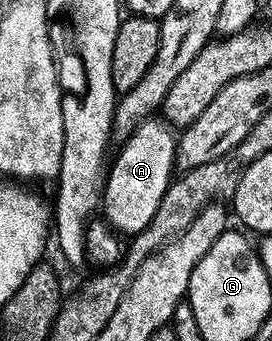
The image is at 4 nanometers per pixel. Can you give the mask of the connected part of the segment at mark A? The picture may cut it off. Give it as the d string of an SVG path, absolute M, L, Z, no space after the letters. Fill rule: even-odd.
M151 115L140 122L131 137L120 145L118 158L114 166L112 161L104 177L100 206L101 216L119 234L133 235L144 231L148 223L152 223L152 215L156 215L156 207L160 207L160 199L164 199L164 191L170 185L176 169L175 144L175 130L165 120Z

